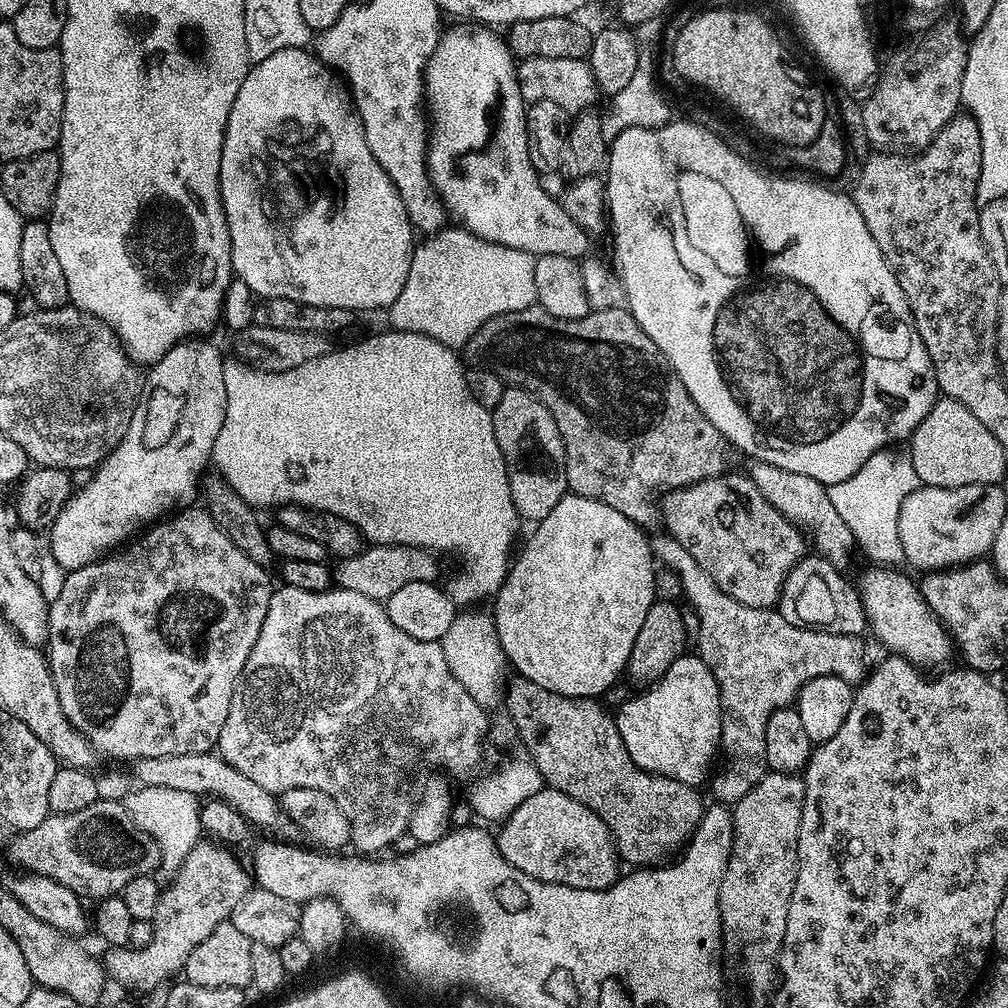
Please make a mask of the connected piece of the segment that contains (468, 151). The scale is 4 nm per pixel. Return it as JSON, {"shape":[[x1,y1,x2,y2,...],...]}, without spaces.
{"shape":[[460,22,457,28,452,28,441,35,438,46,434,50,434,54,428,58,428,66,424,70,424,94,426,97,426,112,430,117,430,131,428,134,428,177,432,179,432,186,436,189,437,197,444,206,444,211,449,217,452,216,457,225,467,228,476,236,481,236,484,240,489,240,495,244,501,244,507,248,514,250,522,250,528,252,534,257,545,256,546,254,562,254,563,256,571,256,580,258,589,251,588,240,589,233,583,228,577,228,574,218,570,218,566,214,566,210,559,199,540,198,544,200,536,200,529,208,520,208,520,164,516,160,500,160,504,156,504,152,500,148,512,148,516,143,522,140,522,97,520,95,520,79,516,76,518,67,517,61,514,59,511,50,508,49,508,41,503,35,500,36,499,31,493,30,488,26,481,26,476,22]]}

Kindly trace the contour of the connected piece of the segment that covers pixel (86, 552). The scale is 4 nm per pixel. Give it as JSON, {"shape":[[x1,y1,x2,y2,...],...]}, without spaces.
{"shape":[[192,338,183,344,176,344,158,363,147,369,148,377,145,380,143,377,136,409,130,418,130,426,126,426,122,442,118,442,116,449,96,465,89,475,93,476,73,491,62,514,58,514,51,526,50,556,59,567,71,570,95,564,119,549,129,538,135,537,139,520,159,521,195,501,192,499,196,496,196,487,202,484,200,471,209,467,214,442,218,438,218,430,222,430,228,405,224,381,225,357,220,356,214,345,204,342,203,339]]}

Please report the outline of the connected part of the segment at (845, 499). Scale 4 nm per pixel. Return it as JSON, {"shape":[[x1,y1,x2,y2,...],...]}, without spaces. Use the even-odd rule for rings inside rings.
{"shape":[[885,450,875,452,866,463,862,470,855,472,850,478,846,478,837,484,827,485,828,497,834,510,838,510,838,515,846,526,850,526,852,539,855,547,860,548,869,556,871,563,876,566,900,566,905,563,902,542,898,538,898,514,902,510,902,502,914,489,921,487,918,474,914,474,914,466,907,455,899,456,896,450]]}

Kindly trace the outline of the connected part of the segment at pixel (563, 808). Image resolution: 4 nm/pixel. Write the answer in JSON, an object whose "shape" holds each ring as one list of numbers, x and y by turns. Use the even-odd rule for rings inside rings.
{"shape":[[551,786,541,787,525,804,507,817,505,840,499,841,504,857,522,871,539,880,555,879,575,888,608,888,622,875,621,857,612,832,582,802],[556,868,556,873,552,873]]}

